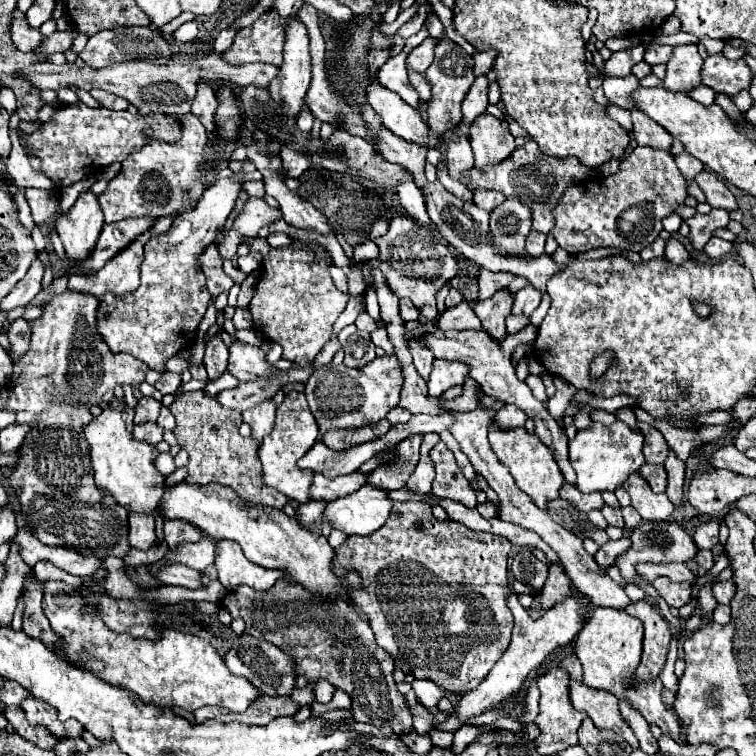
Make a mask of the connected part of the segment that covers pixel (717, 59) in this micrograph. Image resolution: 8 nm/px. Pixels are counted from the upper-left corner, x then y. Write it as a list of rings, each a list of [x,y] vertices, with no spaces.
[[[709,55],[703,65],[701,81],[713,91],[721,91],[733,97],[751,85],[751,69],[741,59],[729,61],[723,55]]]

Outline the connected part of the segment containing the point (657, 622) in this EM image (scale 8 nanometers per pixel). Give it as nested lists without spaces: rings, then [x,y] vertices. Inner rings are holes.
[[[633,601],[633,605],[627,605],[625,611],[629,615],[641,619],[641,623],[645,627],[643,655],[641,655],[641,663],[635,669],[633,677],[635,677],[637,683],[639,681],[643,681],[643,683],[655,681],[655,679],[659,679],[659,673],[665,667],[665,659],[667,659],[667,653],[669,653],[669,643],[673,639],[669,623],[647,601]]]

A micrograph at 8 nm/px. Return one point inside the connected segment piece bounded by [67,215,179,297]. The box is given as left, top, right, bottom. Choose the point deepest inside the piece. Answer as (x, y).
(120, 275)

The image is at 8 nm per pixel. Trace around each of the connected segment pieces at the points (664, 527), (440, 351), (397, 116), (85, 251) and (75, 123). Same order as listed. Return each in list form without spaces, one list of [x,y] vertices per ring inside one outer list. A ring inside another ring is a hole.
[[[645,521],[637,529],[631,529],[629,539],[631,539],[631,547],[625,553],[621,553],[615,559],[615,563],[613,563],[613,567],[619,569],[619,573],[621,573],[621,577],[623,577],[625,583],[629,583],[629,581],[641,581],[641,577],[639,577],[639,573],[635,569],[639,563],[655,563],[655,565],[659,565],[659,563],[687,563],[699,551],[695,547],[691,535],[687,531],[683,531],[681,525],[669,523],[669,521],[659,521],[659,523]]]
[[[529,323],[525,329],[517,331],[517,333],[507,333],[503,341],[491,337],[485,329],[467,329],[467,331],[423,331],[423,329],[415,329],[415,331],[407,331],[405,337],[411,339],[415,335],[421,335],[425,337],[427,341],[427,347],[433,351],[433,355],[437,359],[447,359],[447,361],[465,361],[469,365],[469,371],[471,371],[471,377],[475,381],[481,383],[483,391],[491,397],[497,397],[505,403],[513,403],[517,405],[519,409],[523,409],[527,413],[529,419],[535,421],[535,435],[553,451],[555,455],[555,461],[565,477],[567,483],[575,485],[575,471],[569,463],[569,457],[567,457],[567,435],[563,431],[561,425],[557,425],[557,421],[549,415],[549,411],[545,409],[545,405],[541,401],[537,401],[533,395],[531,395],[531,389],[517,379],[515,375],[515,365],[511,363],[511,355],[515,351],[517,345],[523,345],[525,341],[535,341],[535,333],[537,329]]]
[[[369,81],[365,87],[365,99],[381,117],[381,123],[395,135],[407,141],[415,141],[419,145],[427,145],[427,147],[437,145],[439,135],[431,133],[421,113],[415,107],[407,105],[397,93],[389,91],[387,87],[375,81]]]
[[[83,191],[69,213],[57,217],[57,233],[65,245],[65,253],[71,263],[89,259],[101,235],[101,227],[103,211],[97,203],[97,197],[89,191]]]
[[[77,103],[63,105],[41,129],[31,135],[23,135],[21,143],[25,151],[33,151],[37,157],[41,157],[41,171],[45,175],[49,175],[59,187],[67,187],[97,171],[99,167],[127,159],[135,147],[141,149],[153,139],[175,143],[181,141],[181,135],[183,129],[175,115],[133,115],[129,111],[111,111],[105,107],[91,109],[83,103]]]

